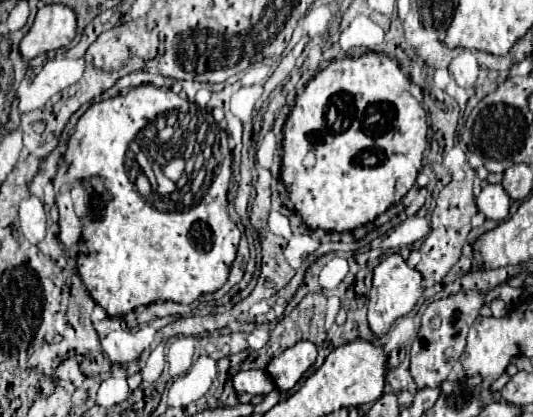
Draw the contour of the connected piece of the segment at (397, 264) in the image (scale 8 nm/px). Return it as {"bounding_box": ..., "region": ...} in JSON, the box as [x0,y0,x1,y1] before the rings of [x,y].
{"bounding_box":[367,254,423,338],"region":[[[391,254],[389,258],[385,258],[375,270],[373,270],[373,288],[369,294],[369,312],[367,312],[367,322],[371,332],[377,338],[383,338],[387,334],[387,330],[391,328],[391,324],[401,318],[407,316],[417,300],[421,298],[423,288],[421,288],[421,274],[413,268],[409,268],[405,264],[405,260],[399,254]]]}

